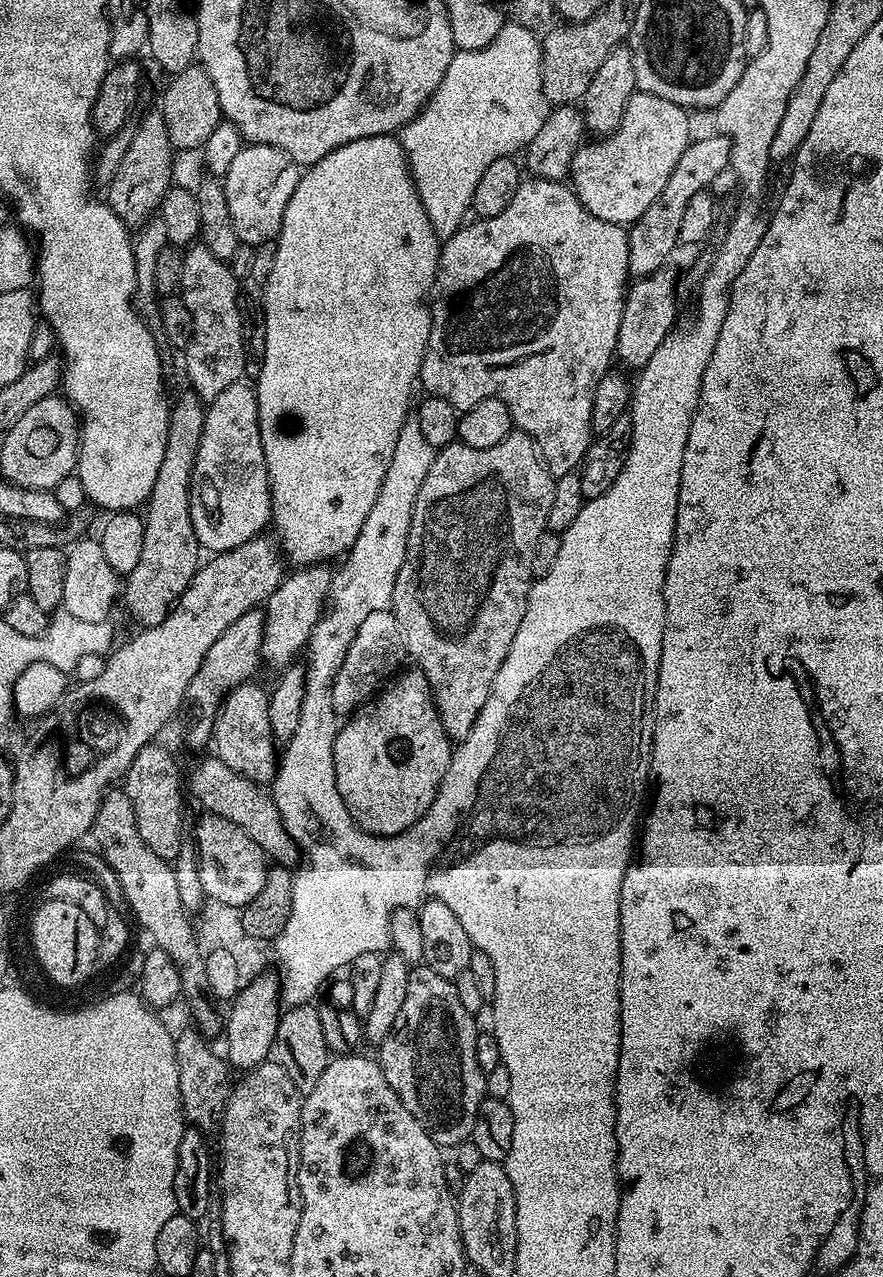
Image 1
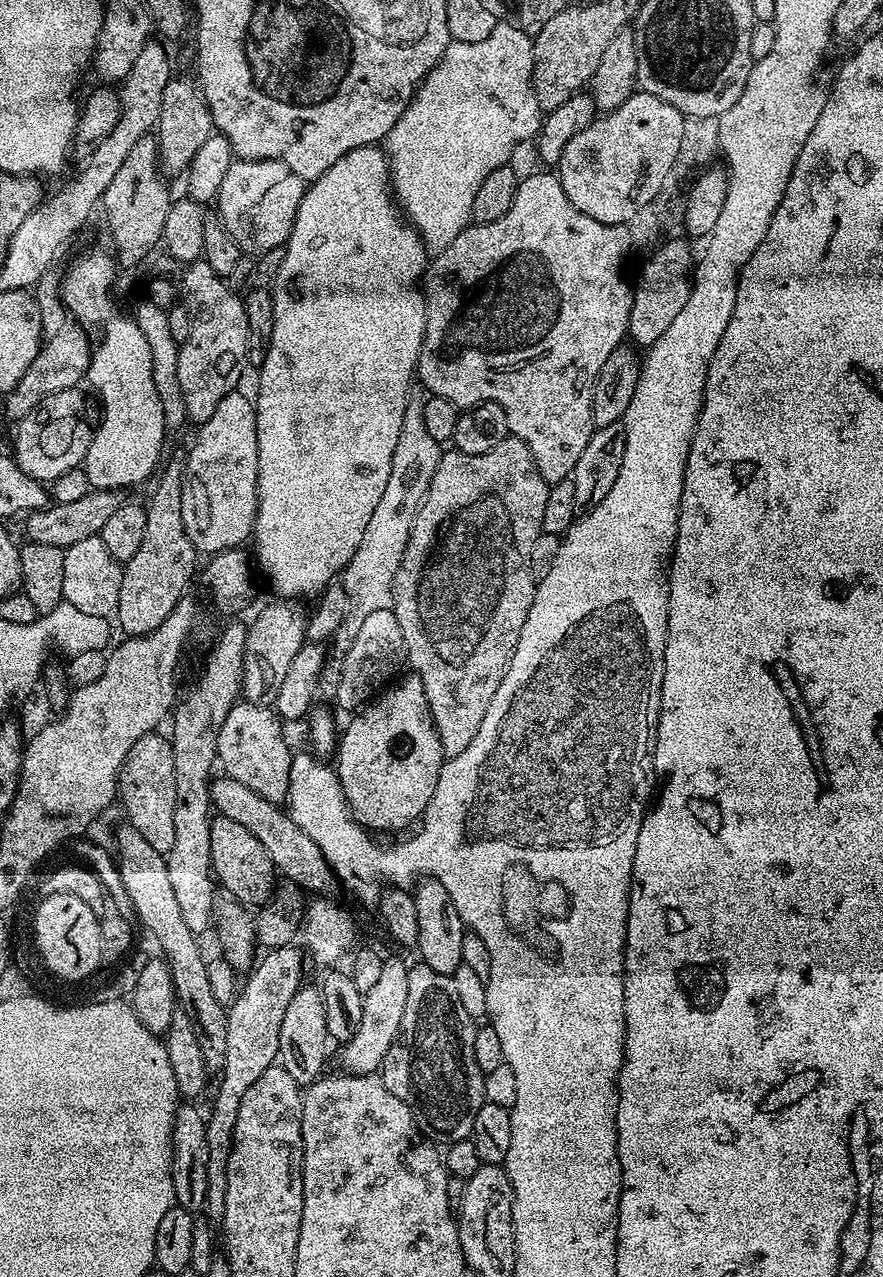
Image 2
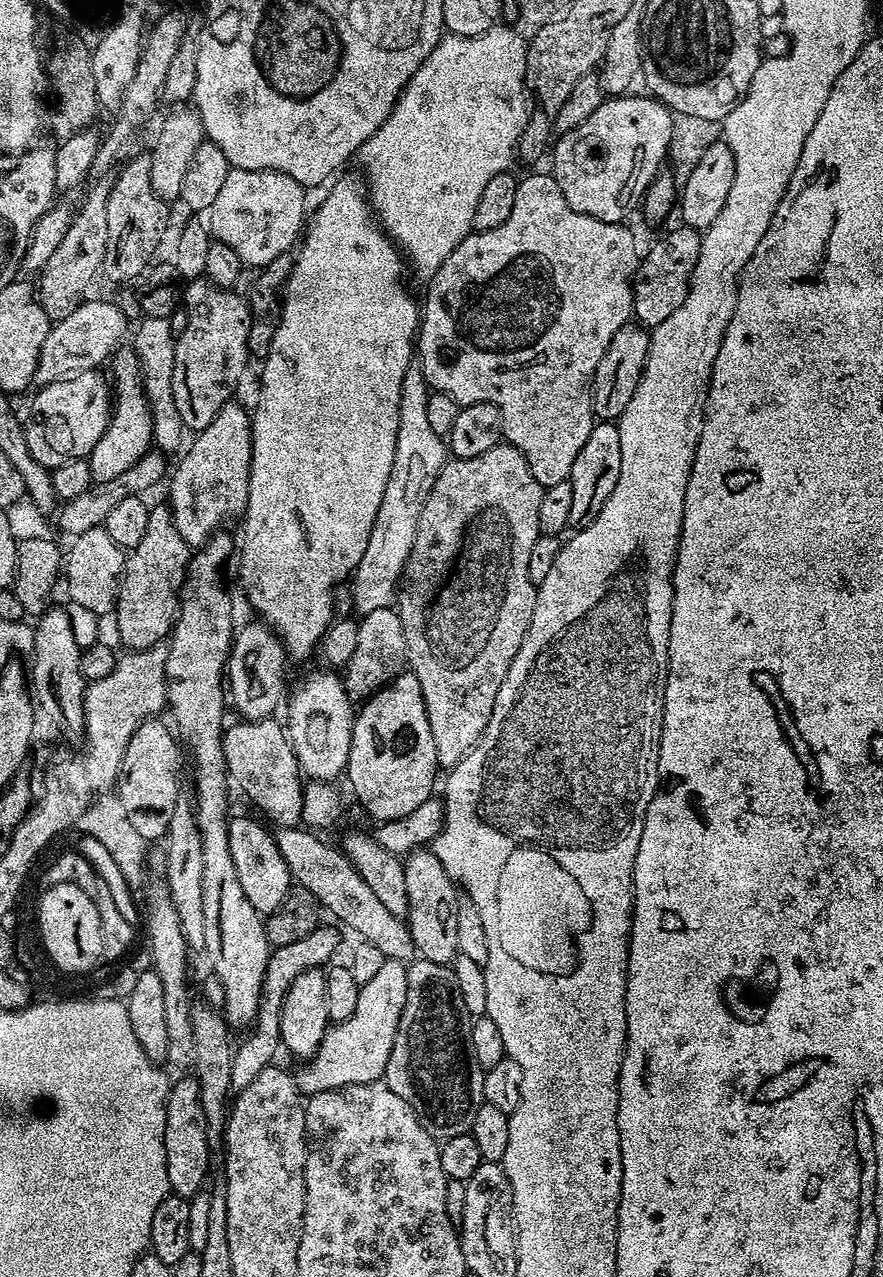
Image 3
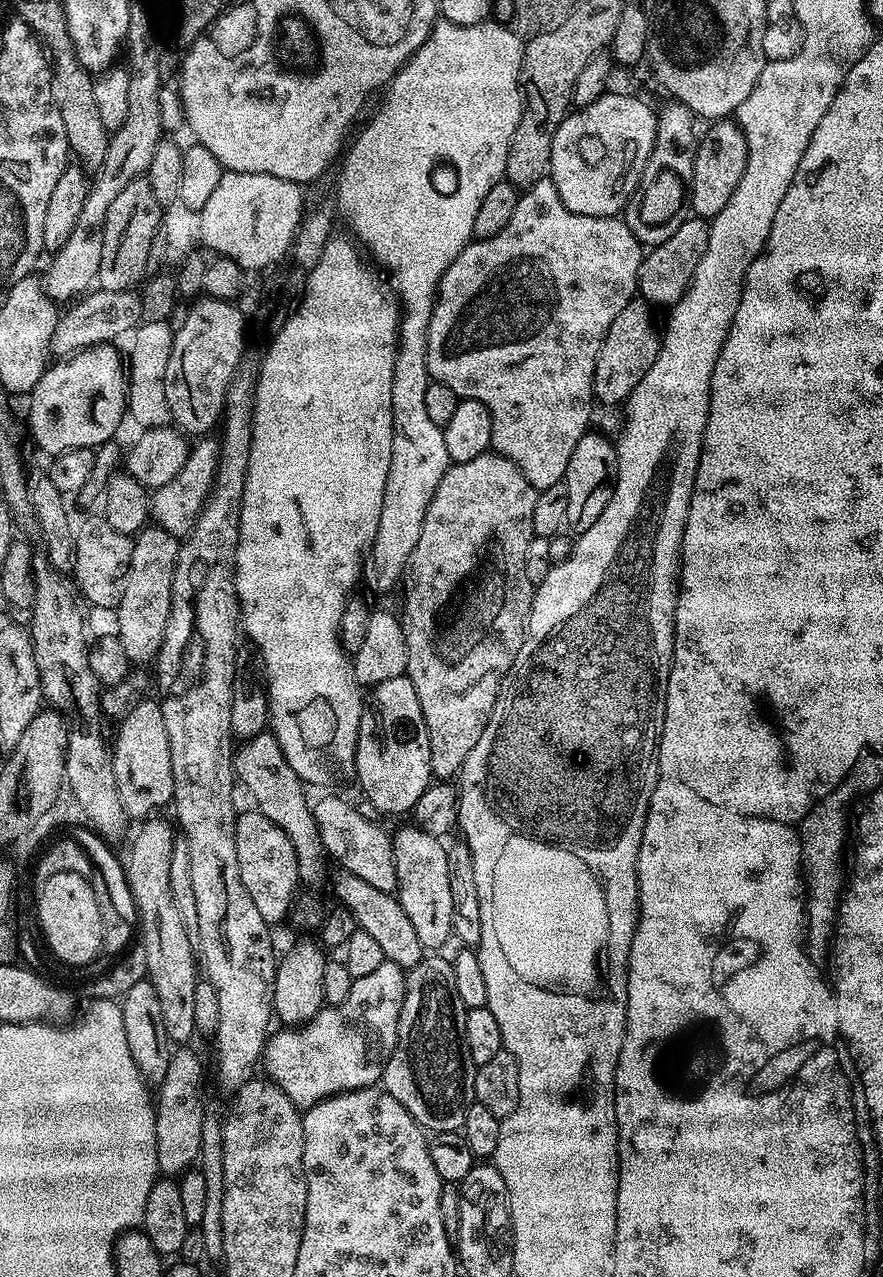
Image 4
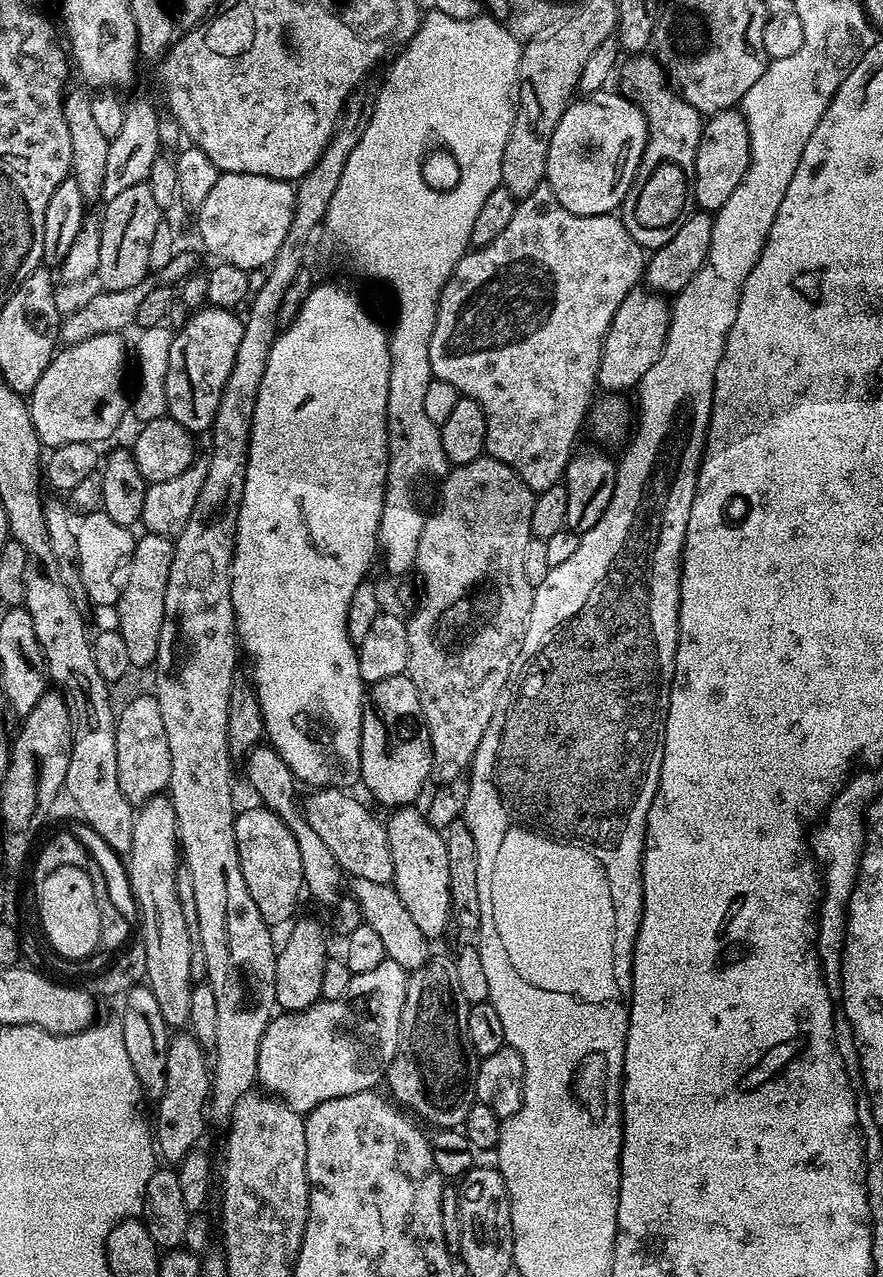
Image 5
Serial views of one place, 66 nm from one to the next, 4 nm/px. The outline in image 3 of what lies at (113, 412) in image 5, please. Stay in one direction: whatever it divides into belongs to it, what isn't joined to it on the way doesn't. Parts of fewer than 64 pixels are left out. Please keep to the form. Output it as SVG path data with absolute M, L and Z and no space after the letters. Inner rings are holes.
M100 370L77 372L76 375L54 382L35 393L37 396L32 400L32 413L26 417L24 430L30 454L42 467L51 470L62 466L62 462L91 457L94 446L98 446L98 438L102 438L102 434L108 429L108 421L112 419L114 392L109 377L102 373Z

